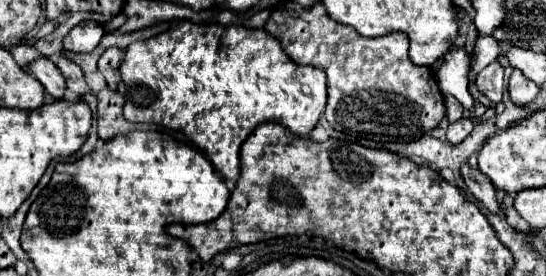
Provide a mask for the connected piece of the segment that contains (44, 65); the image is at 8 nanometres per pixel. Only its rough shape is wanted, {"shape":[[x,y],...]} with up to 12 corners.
{"shape":[[36,58],[28,72],[52,98],[62,98],[64,76],[50,58]]}

